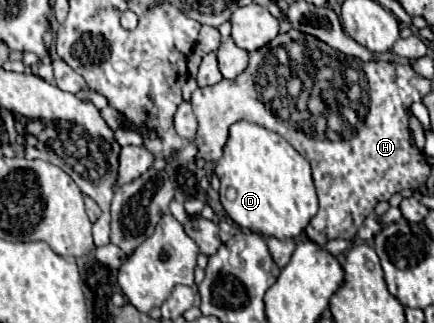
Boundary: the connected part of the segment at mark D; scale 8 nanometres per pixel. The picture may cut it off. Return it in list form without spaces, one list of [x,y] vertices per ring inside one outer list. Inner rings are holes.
[[[238,121],[230,127],[216,175],[220,179],[220,201],[228,217],[236,225],[264,237],[294,239],[318,211],[310,163],[282,135],[262,125]]]

